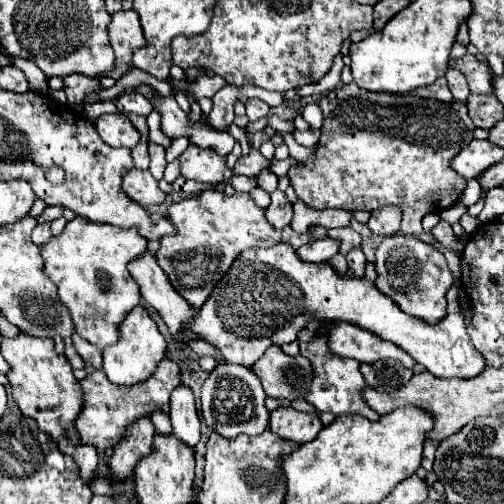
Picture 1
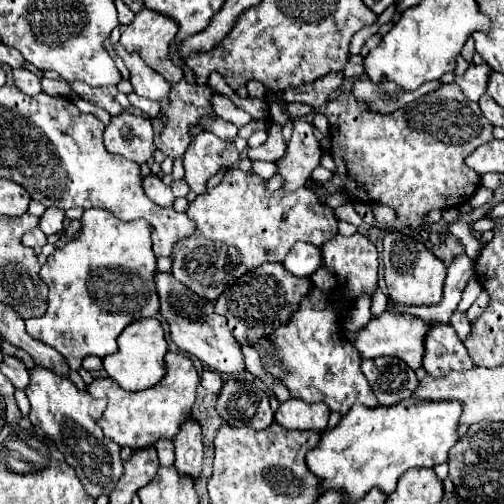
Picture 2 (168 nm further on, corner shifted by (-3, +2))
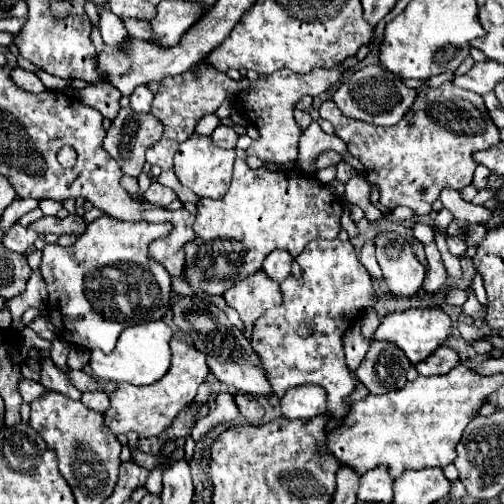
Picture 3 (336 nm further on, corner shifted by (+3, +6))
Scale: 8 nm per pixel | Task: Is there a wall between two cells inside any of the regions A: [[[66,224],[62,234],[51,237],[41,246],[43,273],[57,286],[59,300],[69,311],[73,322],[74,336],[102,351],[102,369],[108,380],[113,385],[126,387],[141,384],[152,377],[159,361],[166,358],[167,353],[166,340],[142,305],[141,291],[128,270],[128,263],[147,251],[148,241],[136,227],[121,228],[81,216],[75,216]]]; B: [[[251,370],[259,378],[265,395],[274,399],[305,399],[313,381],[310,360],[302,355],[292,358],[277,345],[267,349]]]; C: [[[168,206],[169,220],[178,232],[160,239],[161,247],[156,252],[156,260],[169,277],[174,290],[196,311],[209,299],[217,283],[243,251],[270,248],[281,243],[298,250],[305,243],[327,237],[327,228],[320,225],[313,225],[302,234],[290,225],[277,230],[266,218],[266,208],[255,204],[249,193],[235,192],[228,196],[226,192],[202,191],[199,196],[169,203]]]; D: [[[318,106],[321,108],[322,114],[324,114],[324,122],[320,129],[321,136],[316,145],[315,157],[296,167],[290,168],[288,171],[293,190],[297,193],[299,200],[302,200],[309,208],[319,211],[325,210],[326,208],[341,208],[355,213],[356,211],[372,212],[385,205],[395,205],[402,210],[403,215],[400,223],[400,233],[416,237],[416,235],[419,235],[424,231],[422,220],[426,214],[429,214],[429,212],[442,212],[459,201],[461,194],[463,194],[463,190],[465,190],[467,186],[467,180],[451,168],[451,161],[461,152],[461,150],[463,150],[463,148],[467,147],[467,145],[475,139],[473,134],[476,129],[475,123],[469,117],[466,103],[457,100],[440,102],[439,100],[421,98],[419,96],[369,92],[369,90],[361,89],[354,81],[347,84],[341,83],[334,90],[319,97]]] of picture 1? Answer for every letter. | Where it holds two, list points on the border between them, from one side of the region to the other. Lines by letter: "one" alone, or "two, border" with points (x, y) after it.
A: two, border (141, 305), (137, 305), (117, 326), (119, 338), (115, 343), (101, 350)
B: one
C: one
D: one

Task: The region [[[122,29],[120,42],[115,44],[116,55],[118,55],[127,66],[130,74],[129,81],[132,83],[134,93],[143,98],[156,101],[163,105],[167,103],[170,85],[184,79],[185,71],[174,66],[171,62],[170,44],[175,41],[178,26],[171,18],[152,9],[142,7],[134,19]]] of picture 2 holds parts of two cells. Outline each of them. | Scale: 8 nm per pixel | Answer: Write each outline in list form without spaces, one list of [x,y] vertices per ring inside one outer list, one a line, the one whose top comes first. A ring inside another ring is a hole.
[[[142,7],[140,12],[137,12],[134,19],[126,26],[120,26],[122,29],[121,39],[119,40],[121,46],[130,54],[137,54],[148,65],[148,67],[158,72],[163,76],[164,80],[169,85],[176,84],[184,79],[185,71],[174,66],[171,62],[170,44],[175,41],[178,26],[171,18],[164,16],[161,13],[156,13],[152,9]]]
[[[120,43],[115,44],[118,55],[127,66],[130,74],[129,81],[132,83],[134,93],[143,98],[156,101],[163,105],[167,103],[170,85],[161,74],[148,67],[137,54],[130,54]]]

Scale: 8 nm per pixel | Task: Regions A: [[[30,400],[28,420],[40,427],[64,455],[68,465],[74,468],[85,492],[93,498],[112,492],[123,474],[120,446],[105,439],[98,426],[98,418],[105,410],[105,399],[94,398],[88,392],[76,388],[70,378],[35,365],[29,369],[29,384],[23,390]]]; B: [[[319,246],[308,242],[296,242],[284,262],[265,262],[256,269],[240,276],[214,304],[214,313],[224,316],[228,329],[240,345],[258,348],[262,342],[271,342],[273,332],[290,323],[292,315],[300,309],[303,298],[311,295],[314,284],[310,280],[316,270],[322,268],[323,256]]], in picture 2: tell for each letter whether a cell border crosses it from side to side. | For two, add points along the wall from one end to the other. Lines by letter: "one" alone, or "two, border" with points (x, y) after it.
A: one
B: two, border (280, 263), (294, 275), (308, 277)

